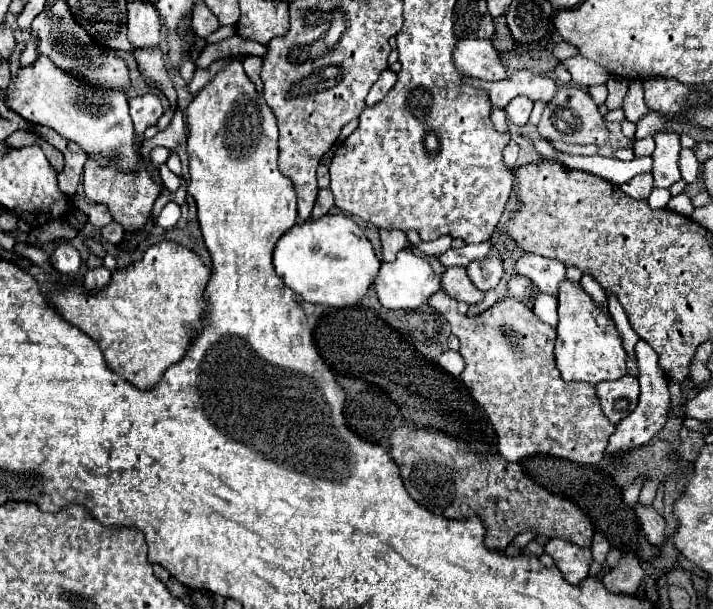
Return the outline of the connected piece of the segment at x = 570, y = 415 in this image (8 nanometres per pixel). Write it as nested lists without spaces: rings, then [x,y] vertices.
[[[444,290],[436,292],[428,304],[446,316],[452,334],[460,340],[460,354],[466,362],[462,382],[470,390],[472,398],[486,410],[496,434],[498,452],[508,462],[520,462],[534,454],[550,454],[580,464],[598,464],[606,452],[614,424],[604,416],[596,386],[592,384],[568,384],[560,378],[554,360],[554,336],[556,332],[542,322],[524,302],[516,298],[502,298],[492,308],[476,316],[462,316],[456,310],[456,300]]]

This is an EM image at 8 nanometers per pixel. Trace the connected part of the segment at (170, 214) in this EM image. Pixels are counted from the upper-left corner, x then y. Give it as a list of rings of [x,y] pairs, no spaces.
[[[168,202],[160,213],[158,218],[158,226],[162,226],[164,230],[170,230],[176,226],[176,222],[180,220],[181,208],[176,202]]]

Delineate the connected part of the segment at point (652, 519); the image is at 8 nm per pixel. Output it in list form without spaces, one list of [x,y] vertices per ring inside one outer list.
[[[636,504],[636,514],[640,518],[642,530],[646,534],[646,538],[650,540],[650,544],[654,546],[662,546],[666,542],[666,520],[650,506],[650,508],[642,508],[640,504]]]

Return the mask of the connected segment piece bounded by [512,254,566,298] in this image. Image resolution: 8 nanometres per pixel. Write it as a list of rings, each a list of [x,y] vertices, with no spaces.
[[[522,254],[512,264],[516,274],[528,276],[542,294],[558,298],[558,284],[566,280],[566,268],[558,260],[542,258],[536,254]]]

